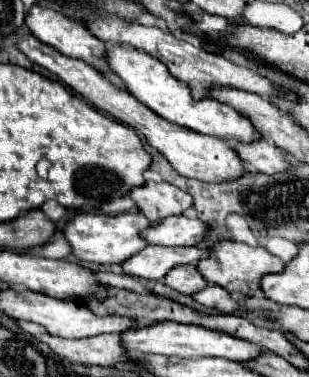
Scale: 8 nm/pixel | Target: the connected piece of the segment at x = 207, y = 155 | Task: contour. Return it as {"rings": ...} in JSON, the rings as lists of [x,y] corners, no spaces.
{"rings":[[[27,35],[27,39],[21,39],[17,43],[17,47],[31,59],[35,61],[37,65],[45,67],[47,71],[59,75],[63,79],[63,83],[67,83],[73,91],[77,91],[83,99],[91,101],[95,107],[99,107],[101,111],[109,113],[111,117],[119,119],[121,123],[141,131],[147,139],[147,143],[157,149],[159,153],[163,153],[167,157],[167,161],[175,167],[175,171],[183,177],[189,177],[189,179],[199,179],[203,183],[221,183],[221,181],[227,181],[227,179],[239,179],[241,175],[247,173],[247,169],[241,165],[241,159],[239,155],[235,153],[235,149],[217,139],[217,137],[209,137],[209,135],[197,135],[195,131],[189,131],[181,125],[175,125],[175,123],[169,123],[161,117],[157,117],[157,113],[149,111],[149,107],[141,105],[141,101],[133,99],[133,95],[129,95],[127,91],[121,91],[117,89],[115,85],[111,85],[97,69],[93,69],[91,65],[79,61],[79,59],[71,59],[71,57],[65,57],[61,55],[59,51],[53,51],[53,47],[41,43],[37,37],[33,35]]]}

